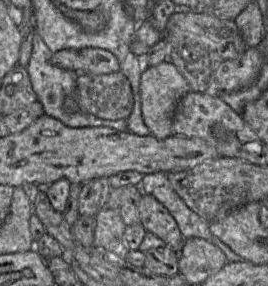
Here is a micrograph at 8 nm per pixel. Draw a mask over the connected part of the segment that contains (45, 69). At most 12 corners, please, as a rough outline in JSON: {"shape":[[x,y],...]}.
{"shape":[[36,30],[26,68],[44,113],[71,128],[128,131],[127,119],[67,113],[80,73],[53,65]]}

